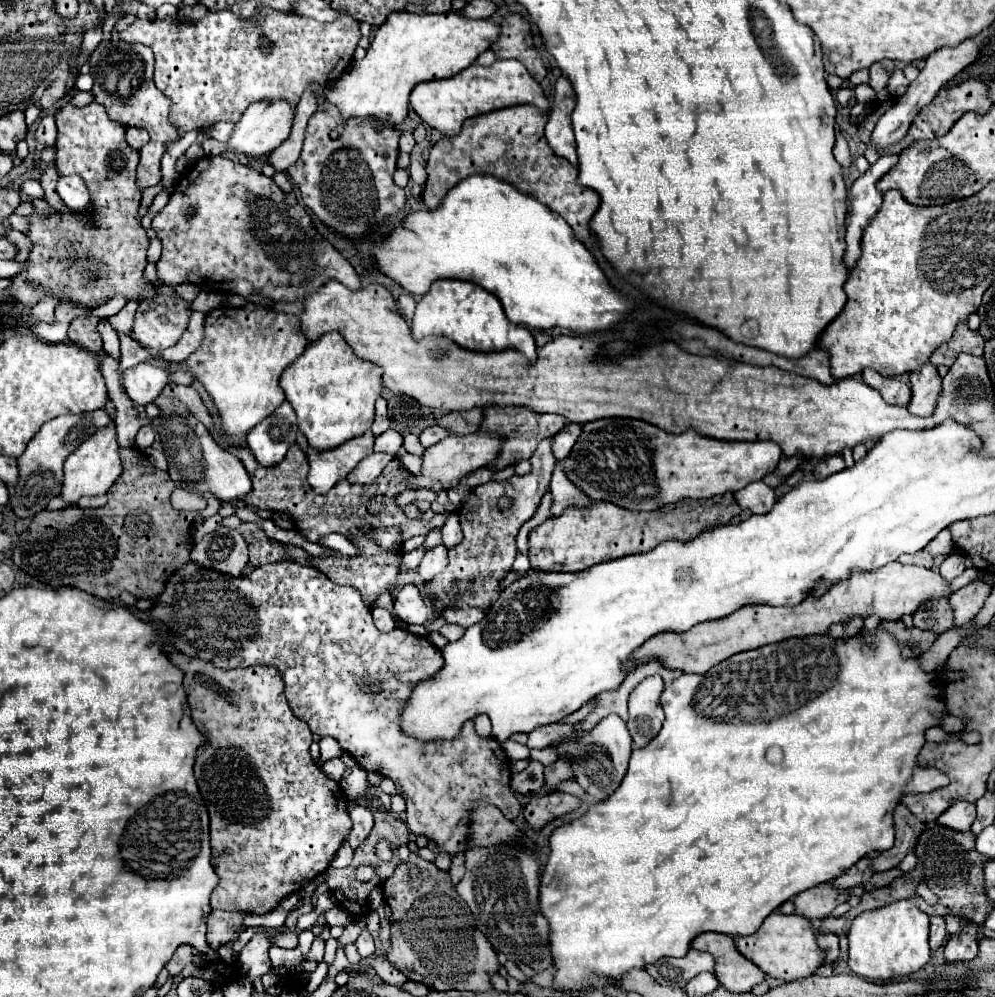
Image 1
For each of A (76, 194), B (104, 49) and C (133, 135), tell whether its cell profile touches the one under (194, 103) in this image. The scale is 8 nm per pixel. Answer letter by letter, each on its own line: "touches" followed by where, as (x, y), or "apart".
A: apart
B: touches (154, 82)
C: apart

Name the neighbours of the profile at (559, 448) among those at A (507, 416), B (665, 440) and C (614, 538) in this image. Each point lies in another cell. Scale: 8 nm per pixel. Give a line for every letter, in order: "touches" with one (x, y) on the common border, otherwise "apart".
A: touches (560, 430)
B: touches (574, 444)
C: apart

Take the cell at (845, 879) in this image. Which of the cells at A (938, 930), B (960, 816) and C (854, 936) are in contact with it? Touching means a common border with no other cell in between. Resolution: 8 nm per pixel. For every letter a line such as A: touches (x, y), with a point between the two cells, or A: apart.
A: apart
B: apart
C: apart

